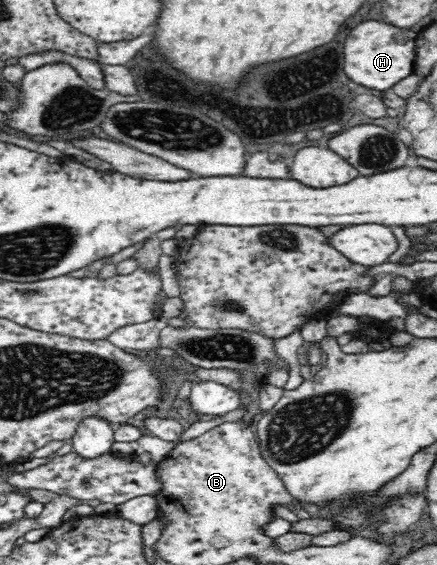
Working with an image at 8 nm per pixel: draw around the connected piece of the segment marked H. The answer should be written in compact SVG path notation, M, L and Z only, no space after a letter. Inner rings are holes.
M362 21L356 25L344 43L344 71L356 85L378 89L390 89L398 81L408 77L414 69L414 43L416 32L401 28L386 21Z

